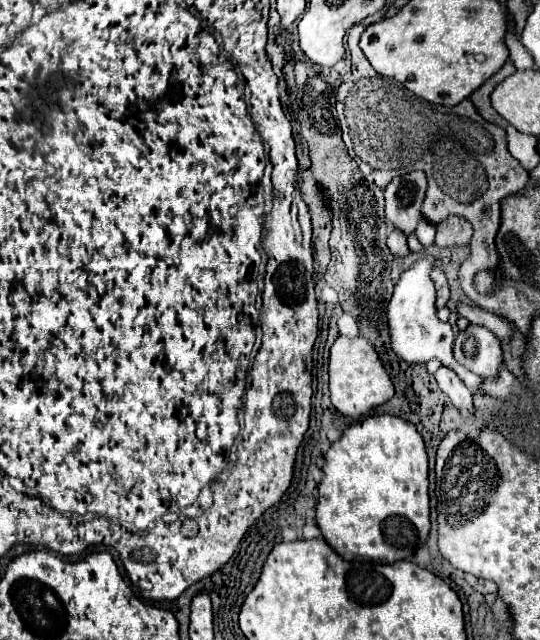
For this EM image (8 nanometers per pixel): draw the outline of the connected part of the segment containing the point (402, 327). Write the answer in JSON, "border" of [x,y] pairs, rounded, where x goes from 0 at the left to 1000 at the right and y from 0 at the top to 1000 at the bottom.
{"border":[[[781,402],[774,411],[767,411],[752,427],[744,427],[741,439],[730,448],[730,461],[715,480],[715,498],[722,511],[722,527],[726,527],[726,548],[748,561],[759,570],[781,570],[793,567],[796,561],[815,561],[822,573],[833,573],[852,586],[852,592],[878,611],[893,592],[881,589],[878,583],[867,583],[859,570],[852,570],[841,561],[837,552],[837,533],[841,533],[841,517],[833,505],[819,505],[807,495],[807,452],[796,436],[796,423],[804,420],[804,402]]]}

